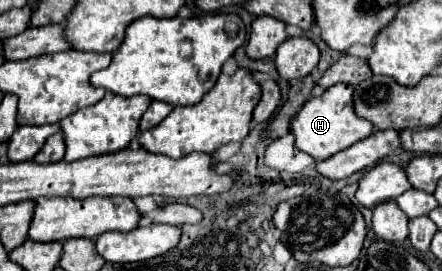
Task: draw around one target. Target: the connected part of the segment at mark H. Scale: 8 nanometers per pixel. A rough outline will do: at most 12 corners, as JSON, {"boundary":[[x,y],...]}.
{"boundary":[[334,84],[290,122],[294,144],[326,160],[368,138],[352,86]]}

